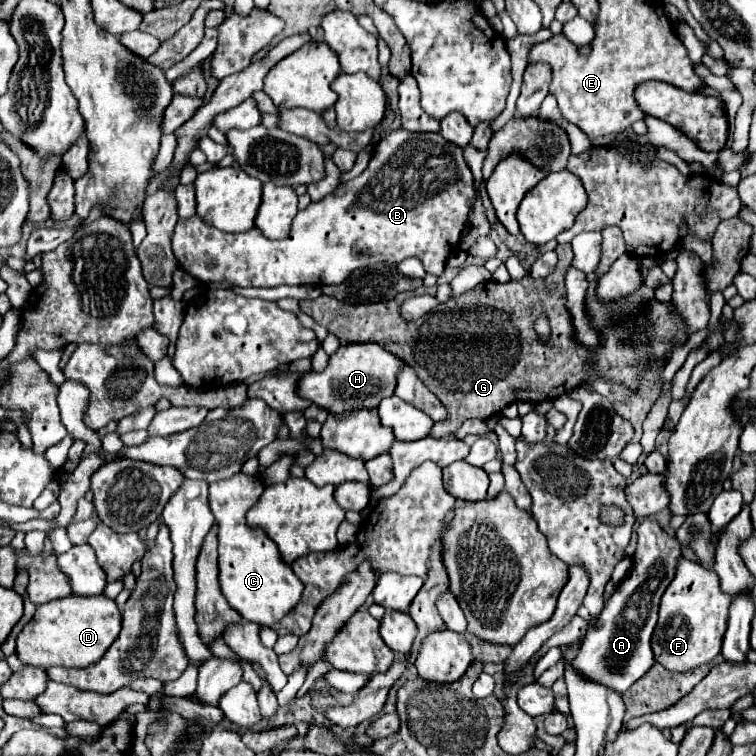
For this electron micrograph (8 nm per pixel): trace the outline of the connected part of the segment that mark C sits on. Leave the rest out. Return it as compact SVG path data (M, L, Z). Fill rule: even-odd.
M237 473L225 481L209 485L209 509L219 527L219 583L227 603L243 617L255 623L271 625L295 607L301 597L303 583L293 575L293 569L281 559L279 549L261 527L249 527L245 513L257 503L263 493L263 483L257 477Z

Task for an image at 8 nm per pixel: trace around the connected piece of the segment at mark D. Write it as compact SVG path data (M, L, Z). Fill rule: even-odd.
M67 595L39 605L35 617L17 635L17 655L25 665L49 667L89 667L97 663L113 645L121 631L121 613L115 601L103 595Z

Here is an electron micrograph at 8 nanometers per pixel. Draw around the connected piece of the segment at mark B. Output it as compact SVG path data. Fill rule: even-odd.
M395 129L391 131L389 135L385 135L377 145L375 145L375 153L369 161L369 167L355 179L351 181L345 181L341 183L331 195L327 195L323 201L319 203L311 203L305 211L299 211L297 217L293 219L293 225L291 225L291 231L285 239L279 239L279 241L273 241L273 239L267 239L261 229L253 227L245 233L223 233L223 231L217 231L213 225L205 223L199 215L193 215L189 219L179 219L177 221L177 227L175 227L175 233L171 237L171 247L173 247L173 253L175 253L175 259L179 263L179 269L189 273L191 277L195 277L197 281L201 283L221 283L221 281L227 281L227 283L233 283L233 285L241 285L241 287L277 287L277 285L333 285L333 283L341 283L345 281L345 277L355 271L355 269L363 269L363 267L369 267L373 263L399 263L403 261L405 257L419 257L425 265L425 269L429 273L435 273L435 275L441 275L441 271L445 269L445 261L447 257L451 255L453 247L459 243L459 235L461 235L461 229L465 225L465 219L467 219L467 213L469 213L469 201L473 199L473 175L463 159L463 149L461 147L453 147L453 143L445 141L439 133L437 135L413 135L405 129Z

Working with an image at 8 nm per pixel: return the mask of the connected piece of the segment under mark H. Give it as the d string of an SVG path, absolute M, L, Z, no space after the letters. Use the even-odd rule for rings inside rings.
M351 343L341 345L329 359L329 365L321 373L305 373L301 379L301 395L311 399L315 405L325 407L329 413L345 413L355 409L373 409L381 399L391 397L397 387L397 375L405 361L385 351L377 343Z

